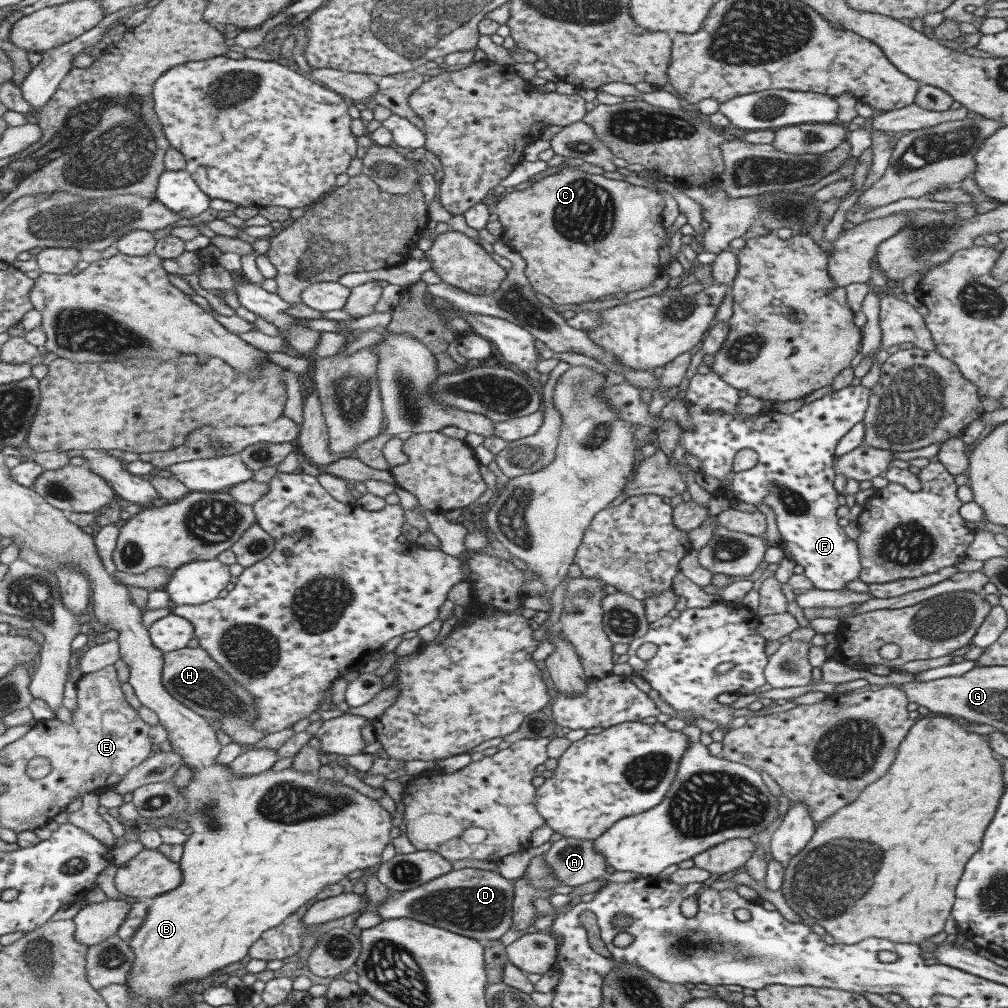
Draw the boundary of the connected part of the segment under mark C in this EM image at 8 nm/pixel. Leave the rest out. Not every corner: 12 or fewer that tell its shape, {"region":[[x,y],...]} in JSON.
{"region":[[565,166],[492,211],[555,304],[664,269],[657,191]]}

